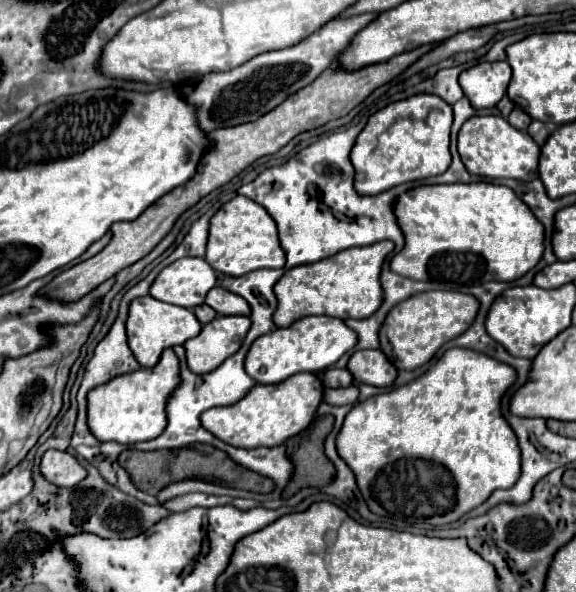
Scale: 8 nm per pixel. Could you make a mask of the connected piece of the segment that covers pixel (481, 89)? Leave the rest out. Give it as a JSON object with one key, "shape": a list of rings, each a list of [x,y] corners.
{"shape":[[[507,61],[479,63],[459,75],[459,85],[475,109],[495,107],[511,81],[511,67]]]}

